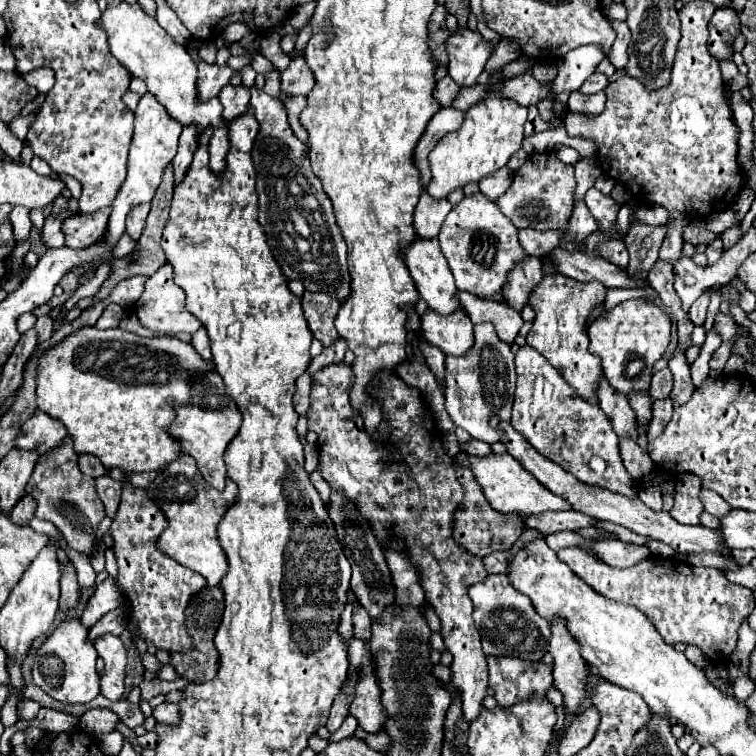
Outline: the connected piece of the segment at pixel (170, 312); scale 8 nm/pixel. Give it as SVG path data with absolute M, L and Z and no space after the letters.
M170 263L162 265L162 269L158 269L148 281L146 281L146 289L142 293L142 297L136 301L136 313L140 317L140 323L152 331L162 331L162 333L194 333L198 331L198 327L202 325L184 305L184 291L174 283L172 279L172 269Z

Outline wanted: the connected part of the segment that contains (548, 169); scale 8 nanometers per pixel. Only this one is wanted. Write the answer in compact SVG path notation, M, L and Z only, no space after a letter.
M536 153L526 159L526 163L514 173L512 185L504 195L496 199L500 211L518 229L538 229L538 231L558 231L560 239L568 239L568 219L574 207L574 167L562 163L556 153Z

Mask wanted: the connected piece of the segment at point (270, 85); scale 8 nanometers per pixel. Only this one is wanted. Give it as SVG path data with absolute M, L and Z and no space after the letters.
M270 71L270 73L266 75L266 85L264 85L264 91L266 91L268 95L274 95L274 97L284 95L284 91L280 89L280 71Z

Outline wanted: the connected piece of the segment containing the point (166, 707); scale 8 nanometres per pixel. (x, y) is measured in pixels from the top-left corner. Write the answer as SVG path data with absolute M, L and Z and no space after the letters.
M163 702L153 709L152 715L158 723L164 723L176 727L180 723L180 711L178 704Z

